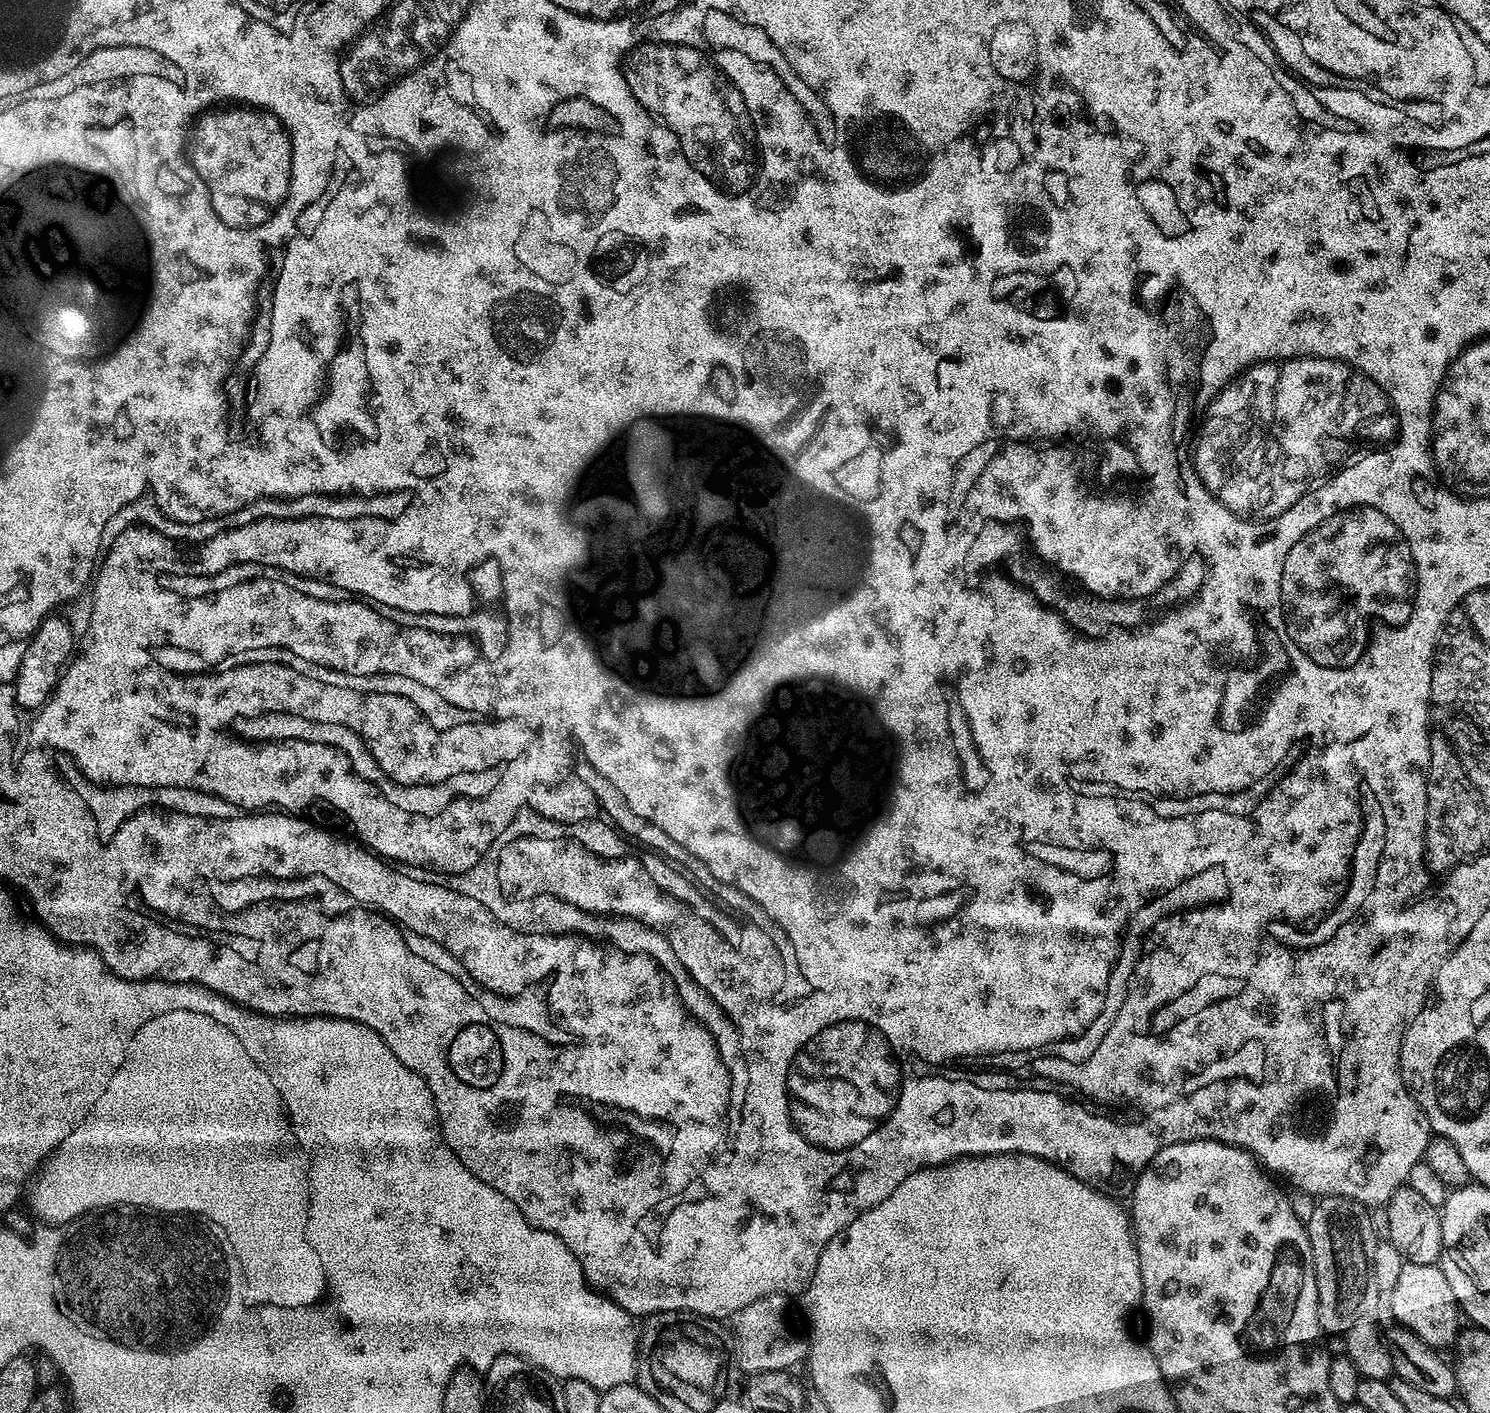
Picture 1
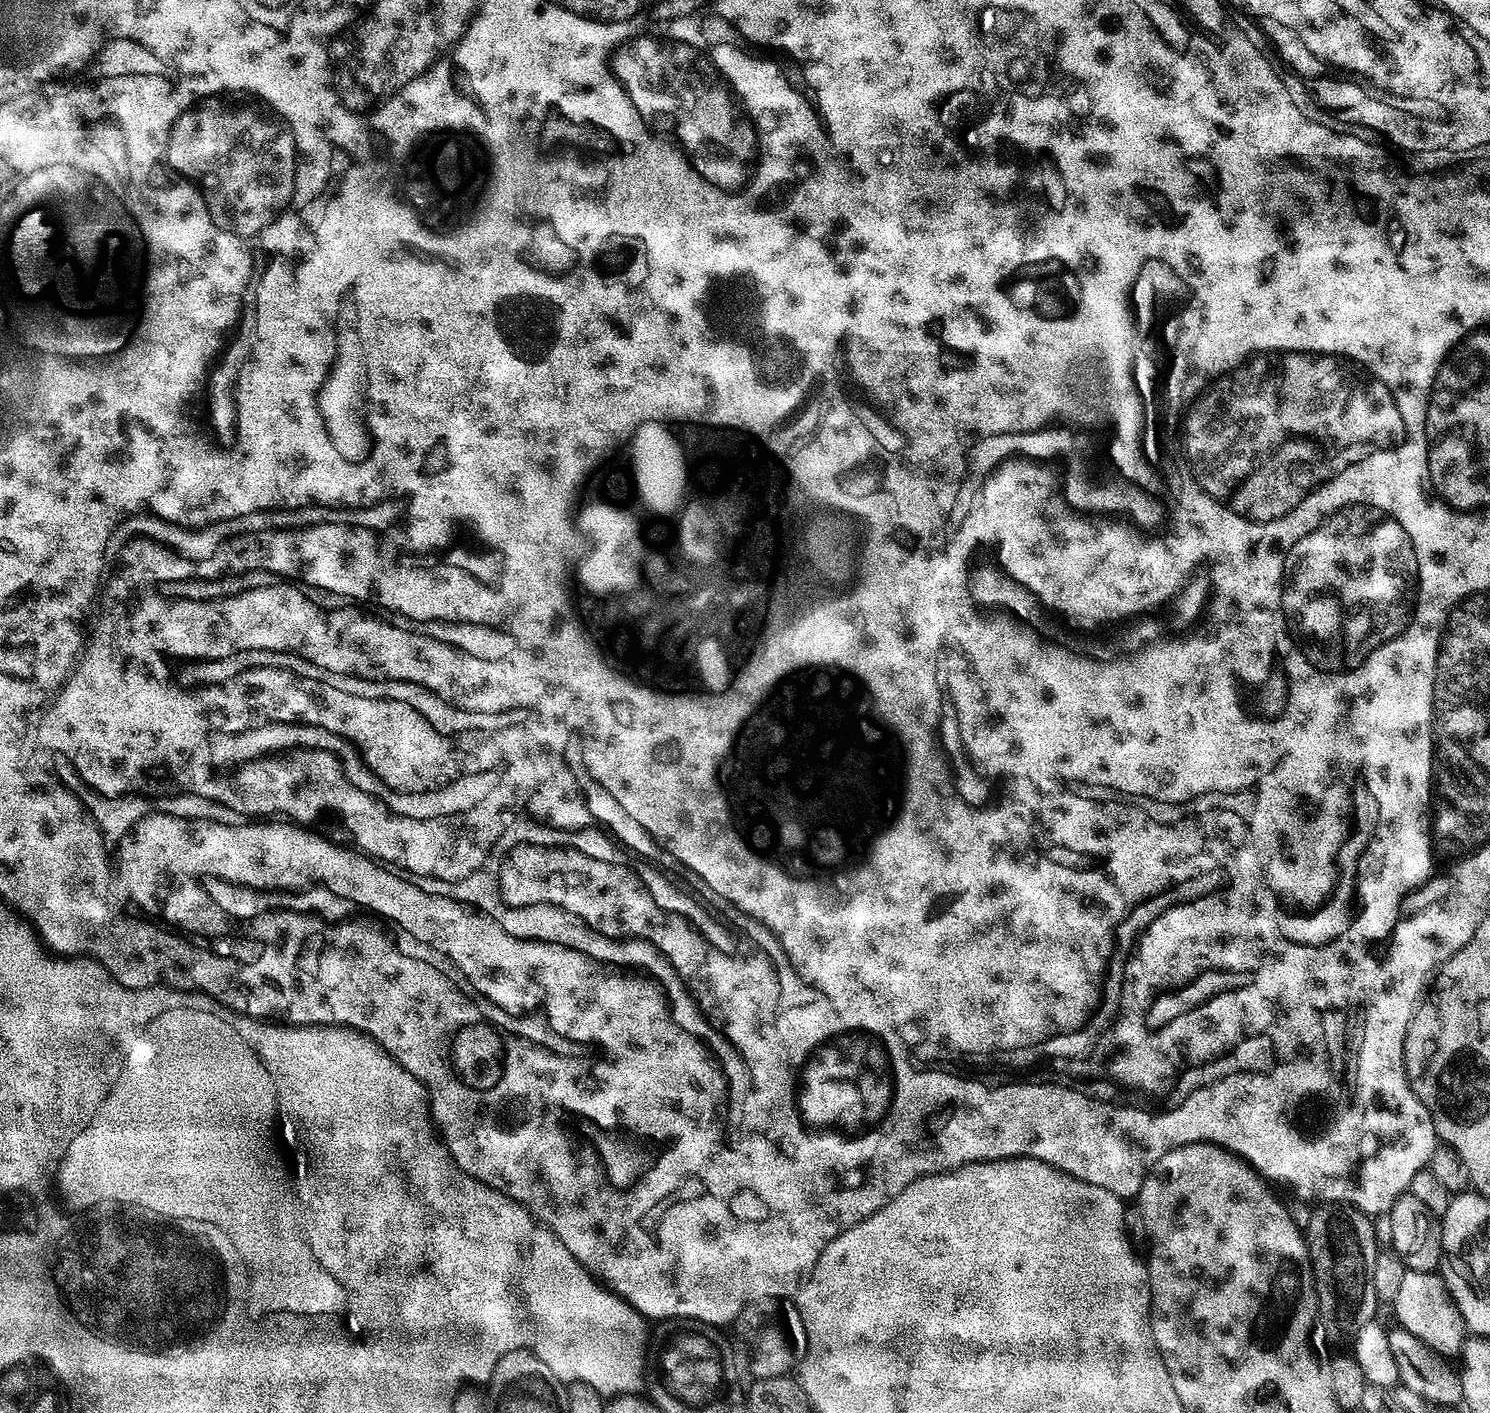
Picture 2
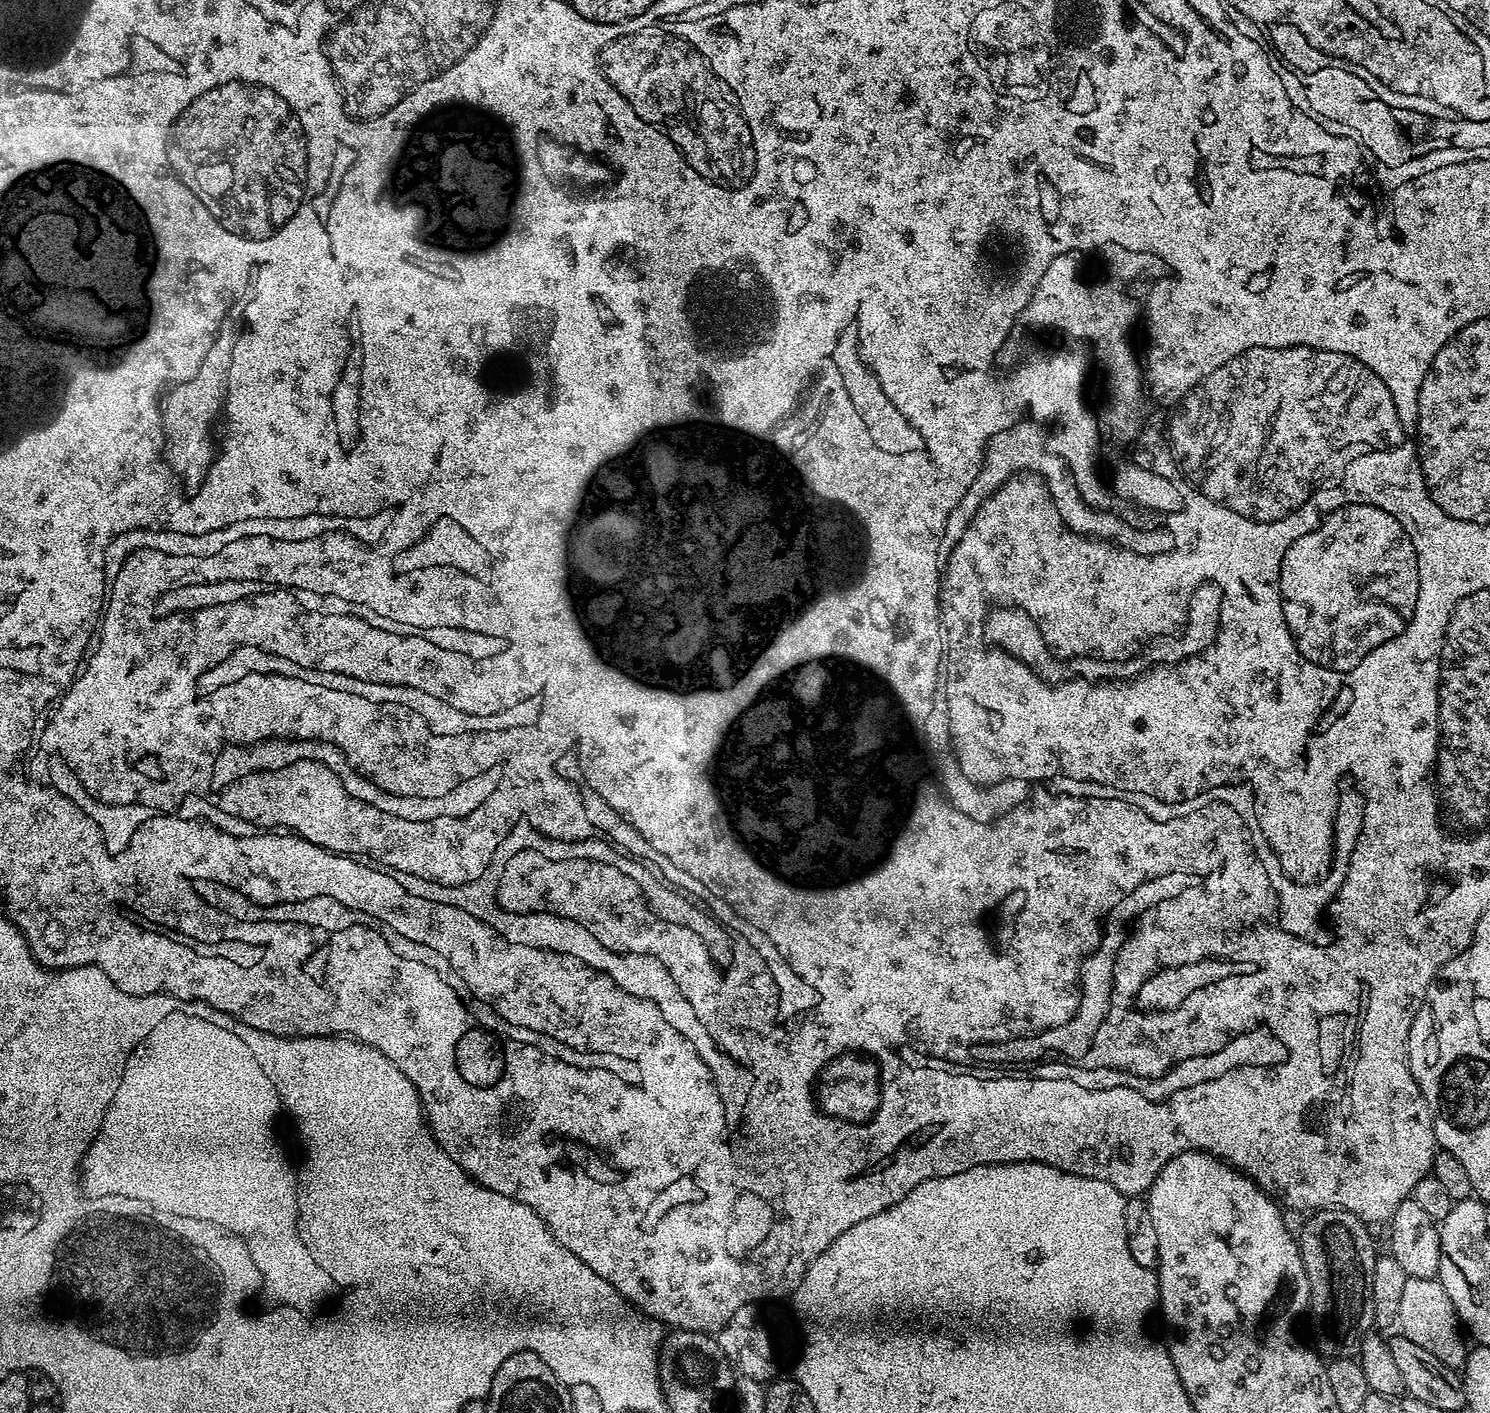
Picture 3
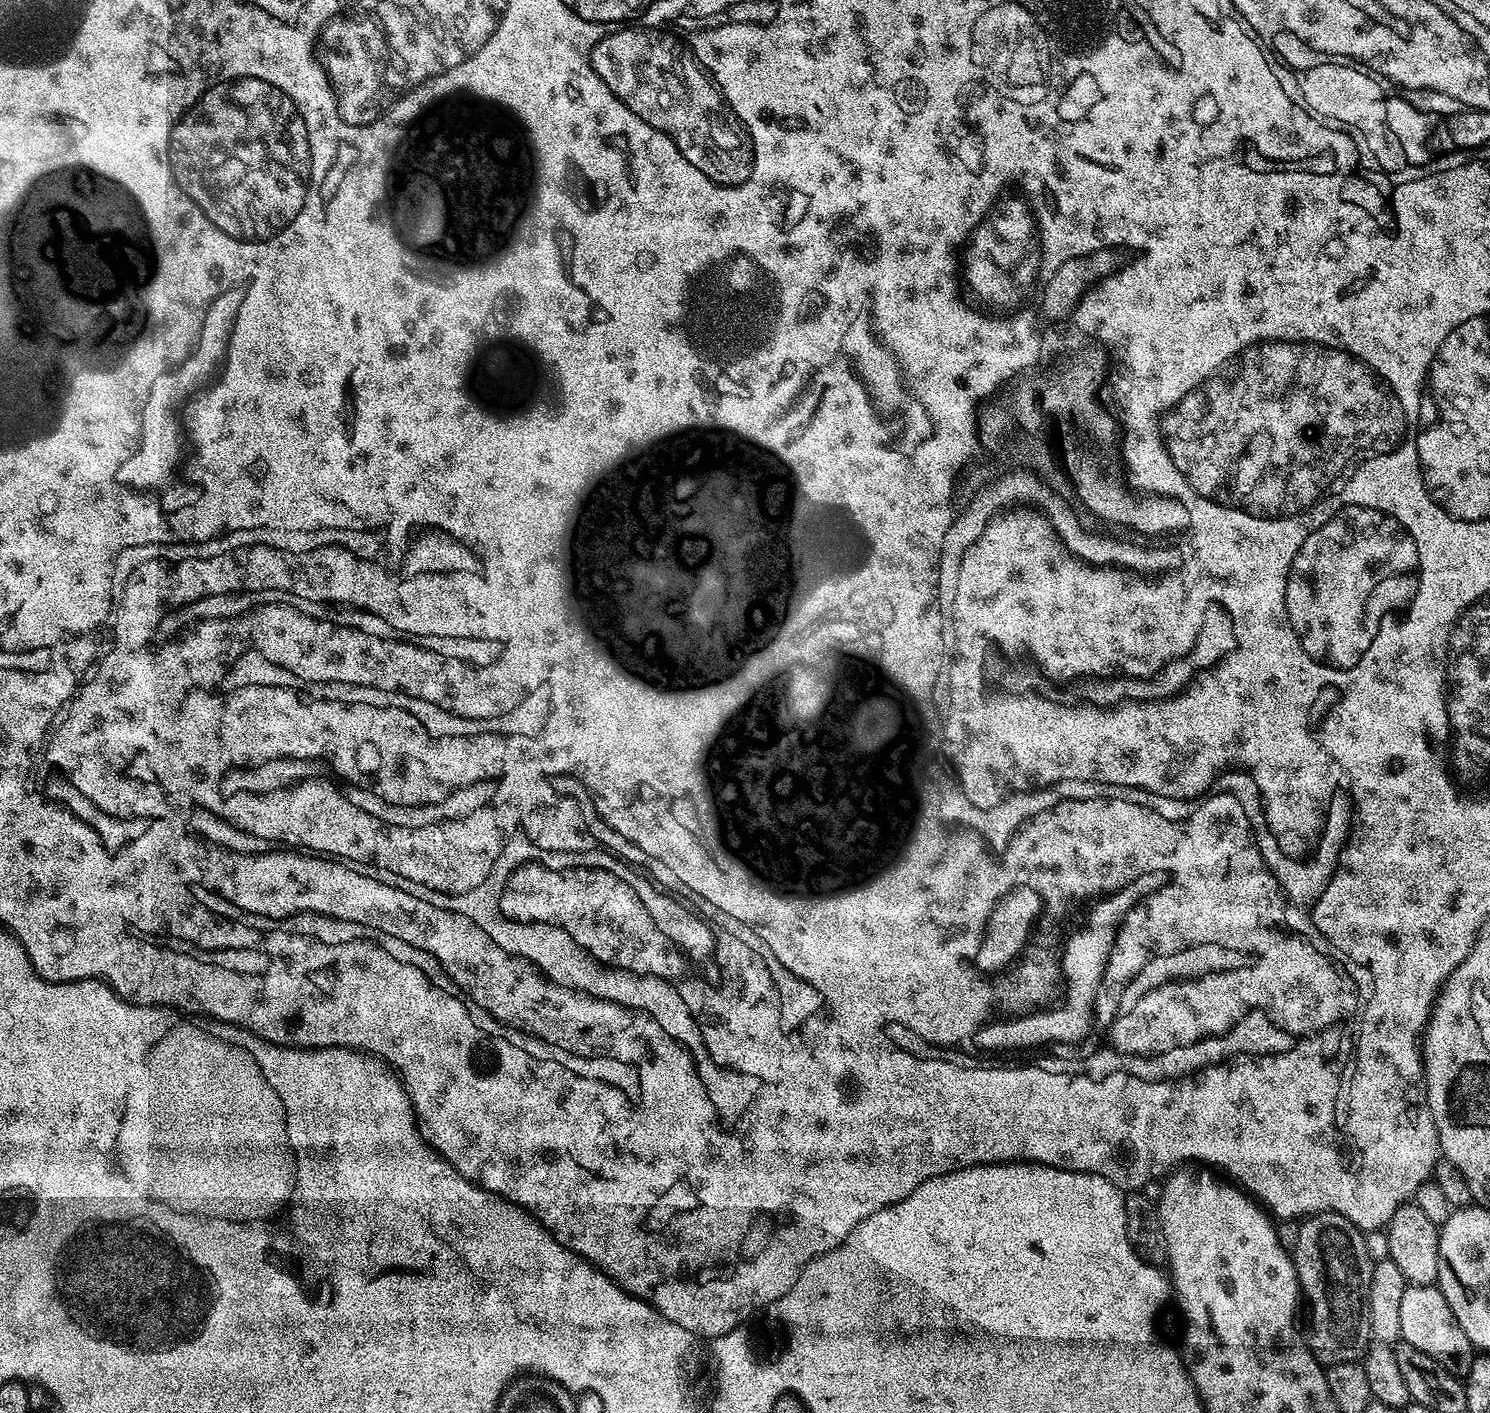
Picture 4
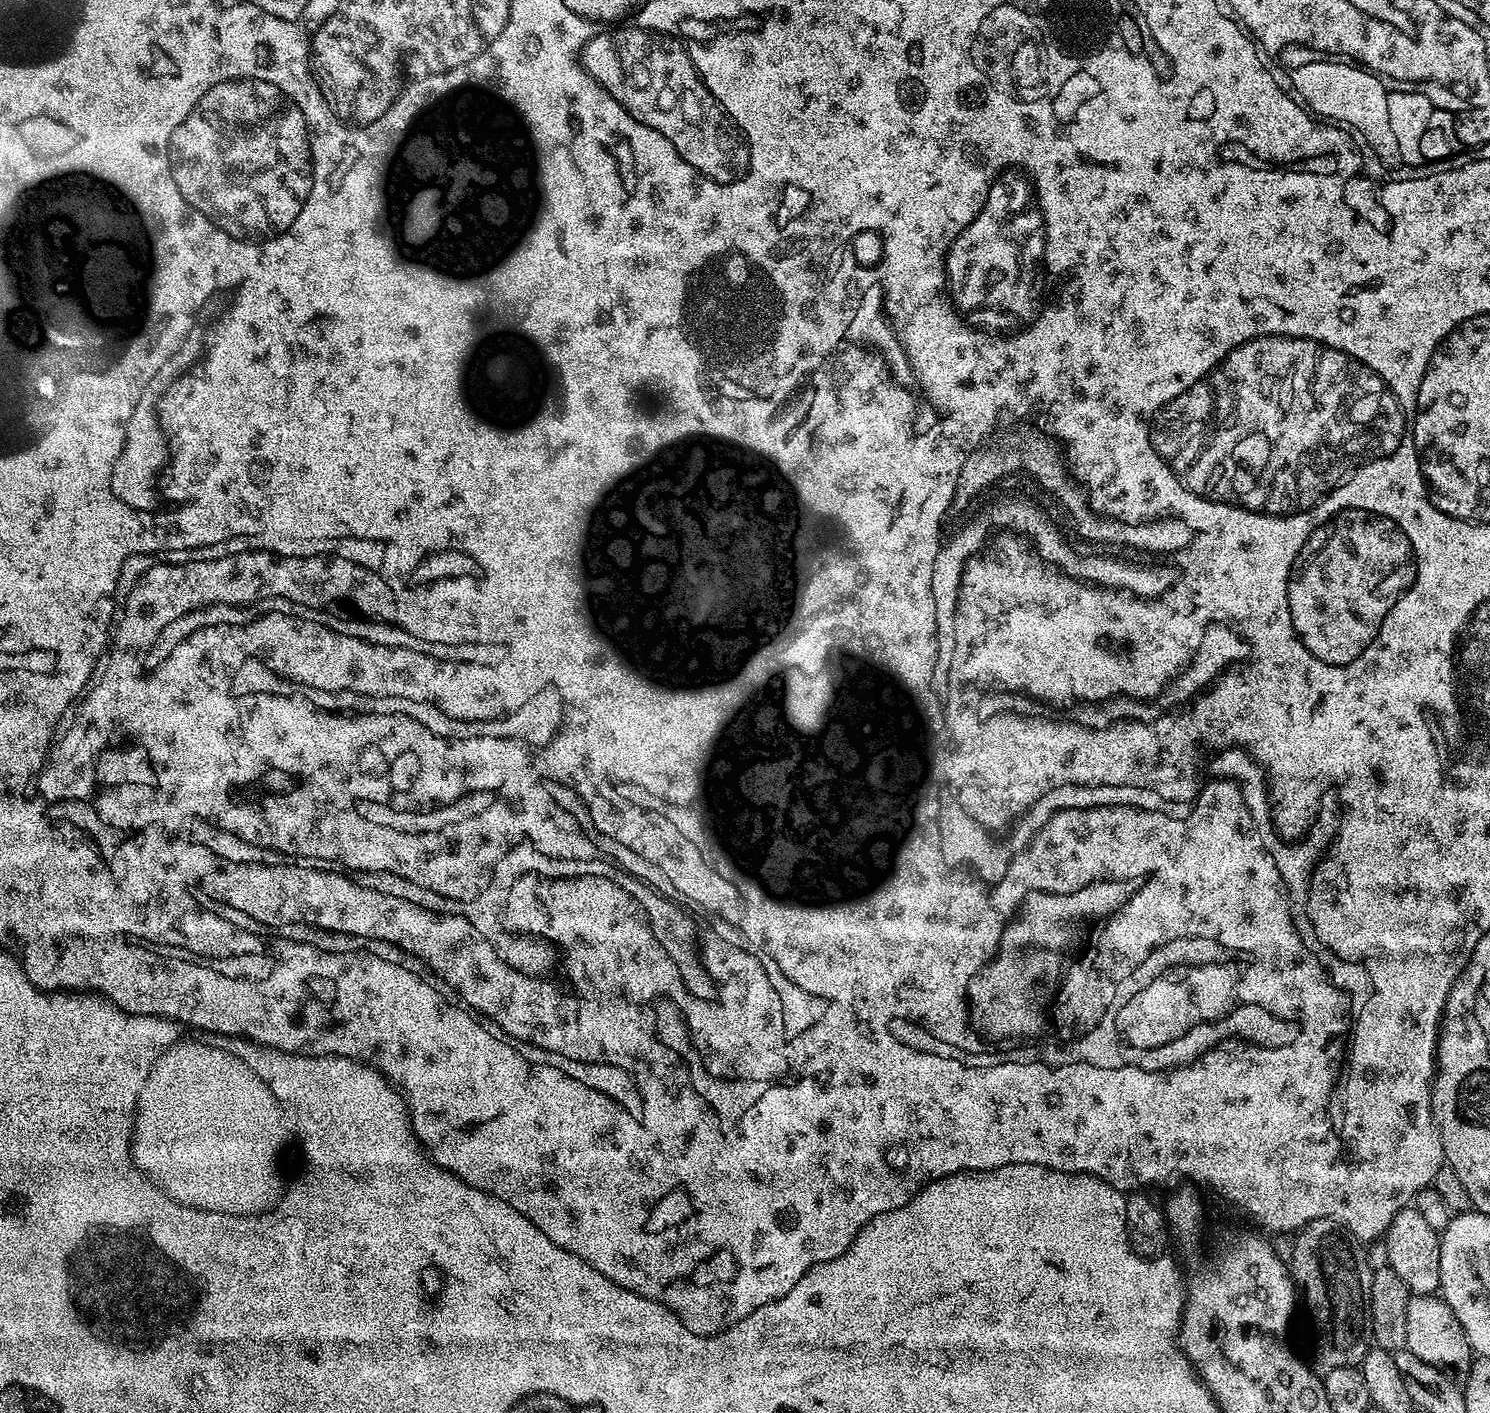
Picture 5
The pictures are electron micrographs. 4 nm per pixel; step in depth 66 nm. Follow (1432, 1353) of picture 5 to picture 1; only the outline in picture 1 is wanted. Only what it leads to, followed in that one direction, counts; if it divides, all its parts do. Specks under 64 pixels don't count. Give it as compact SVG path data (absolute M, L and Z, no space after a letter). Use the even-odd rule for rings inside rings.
M1404 1263L1402 1272L1398 1274L1398 1282L1394 1282L1392 1292L1387 1293L1386 1300L1392 1307L1392 1316L1397 1325L1409 1328L1422 1342L1431 1348L1444 1350L1444 1347L1455 1345L1461 1331L1462 1313L1454 1298L1454 1290L1450 1290L1450 1282L1446 1282L1446 1274L1436 1264Z

